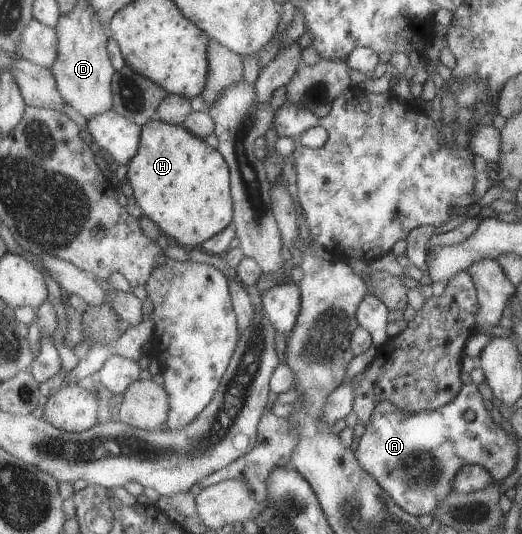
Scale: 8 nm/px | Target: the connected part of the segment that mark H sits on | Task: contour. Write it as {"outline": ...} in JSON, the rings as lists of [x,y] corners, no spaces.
{"outline":[[[152,119],[143,127],[141,148],[127,168],[128,190],[133,192],[144,214],[163,230],[169,241],[186,249],[201,249],[207,240],[234,222],[230,164],[218,149],[211,148],[203,138],[192,134],[185,126]]]}

